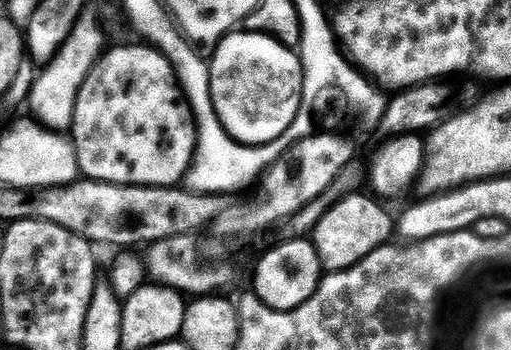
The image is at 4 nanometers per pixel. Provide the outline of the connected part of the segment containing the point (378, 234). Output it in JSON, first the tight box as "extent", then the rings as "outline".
{"extent":[311,194,395,272],"outline":[[[349,194],[341,198],[330,210],[326,209],[311,231],[313,249],[325,272],[346,270],[361,262],[379,246],[384,245],[395,230],[395,222],[383,207],[379,206],[372,197],[364,198],[361,194]]]}

